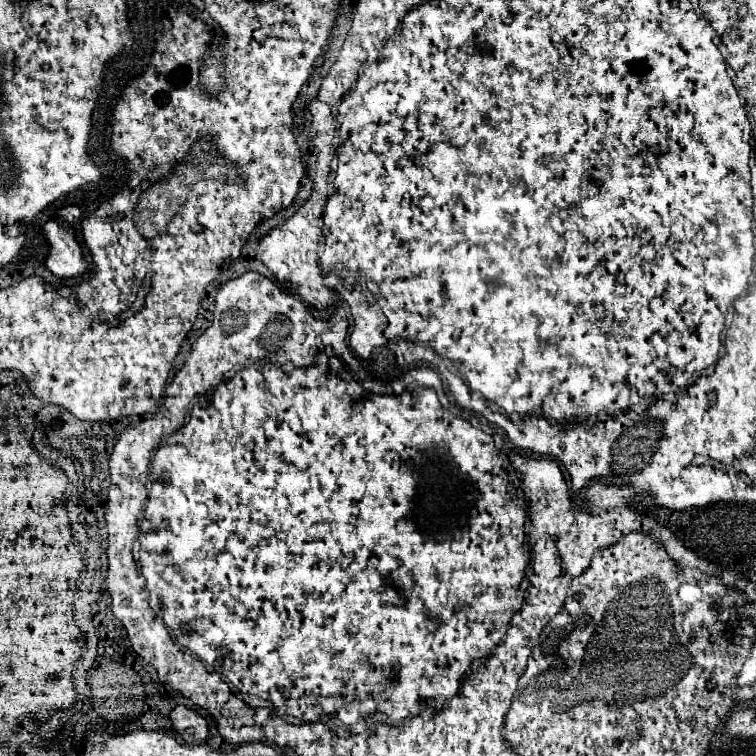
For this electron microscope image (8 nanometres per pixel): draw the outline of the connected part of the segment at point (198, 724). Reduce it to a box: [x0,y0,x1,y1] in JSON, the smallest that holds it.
[170,705,208,745]

